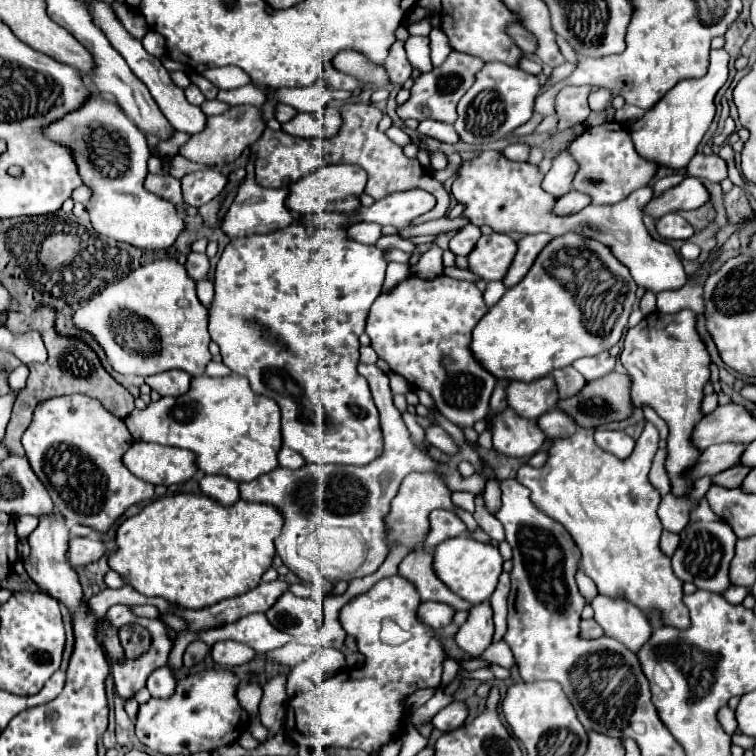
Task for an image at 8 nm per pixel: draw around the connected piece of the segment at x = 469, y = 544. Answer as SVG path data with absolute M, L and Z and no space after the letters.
M465 535L447 539L433 549L433 569L437 577L461 599L469 603L483 603L495 591L499 573L503 571L503 557L491 543L479 543Z

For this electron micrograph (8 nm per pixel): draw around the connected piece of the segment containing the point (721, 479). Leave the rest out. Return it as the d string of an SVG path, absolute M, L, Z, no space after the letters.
M735 465L735 467L731 467L731 469L723 471L723 473L719 473L717 477L713 477L713 485L725 485L725 487L729 487L729 489L739 487L741 481L743 481L743 477L745 477L747 473L749 473L747 467Z

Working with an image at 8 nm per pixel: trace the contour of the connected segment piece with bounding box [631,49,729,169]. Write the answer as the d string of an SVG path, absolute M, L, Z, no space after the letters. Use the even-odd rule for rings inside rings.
M713 49L709 57L709 69L699 79L679 81L655 107L651 107L635 125L631 127L631 137L635 149L641 157L655 161L659 165L667 165L673 169L685 167L697 151L703 135L707 133L713 117L715 105L713 99L717 91L725 85L729 75L729 53L725 49Z

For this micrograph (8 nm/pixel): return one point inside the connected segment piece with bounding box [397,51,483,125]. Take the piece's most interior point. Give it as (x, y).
(435, 95)

